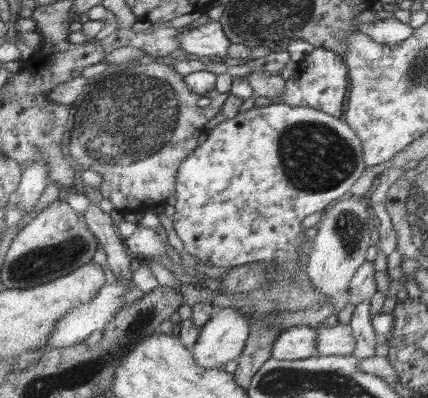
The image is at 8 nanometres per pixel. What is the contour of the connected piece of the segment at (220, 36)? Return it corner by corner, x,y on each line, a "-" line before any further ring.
209,21
193,28
185,28
177,34
179,48
187,53
198,55
201,60
210,60
217,56
223,62
231,62
227,48
231,45
231,40
227,38
221,23

